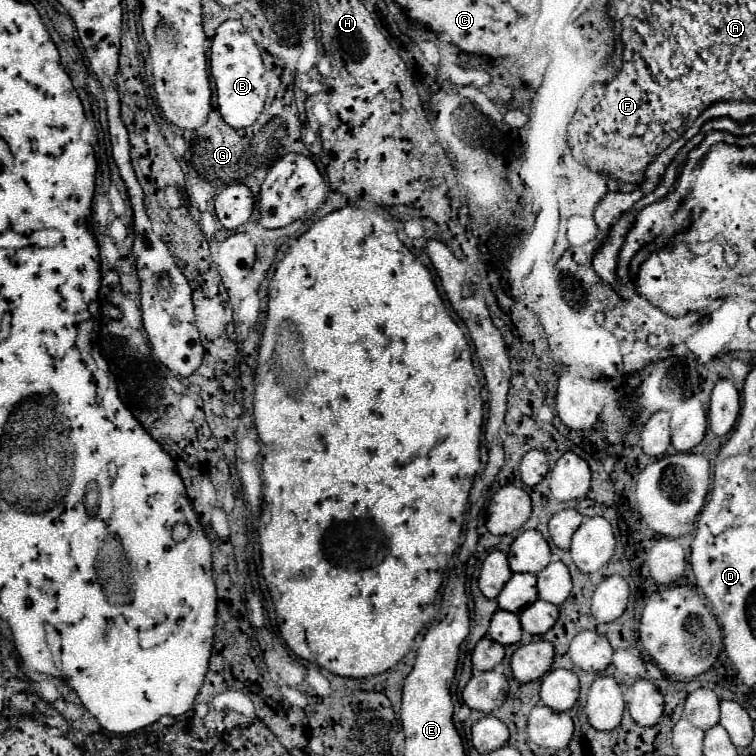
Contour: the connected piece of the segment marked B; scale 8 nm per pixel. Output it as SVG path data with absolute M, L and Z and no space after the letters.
M228 19L222 23L222 27L216 29L216 35L210 47L210 73L216 85L218 111L222 115L222 121L234 129L250 127L258 119L258 115L264 111L268 87L266 87L260 49L252 41L244 25L240 25L240 21Z

